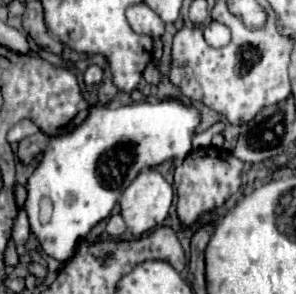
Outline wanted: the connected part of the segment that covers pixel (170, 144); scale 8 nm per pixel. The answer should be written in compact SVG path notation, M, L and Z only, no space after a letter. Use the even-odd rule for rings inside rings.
M166 98L154 104L138 102L120 108L92 106L80 128L66 136L50 138L42 162L28 180L28 200L24 204L30 228L38 236L44 252L60 262L72 258L78 242L84 240L100 220L110 216L120 194L142 168L188 156L198 126L200 110L194 104ZM42 196L48 196L54 206L48 224L40 224L38 220Z

